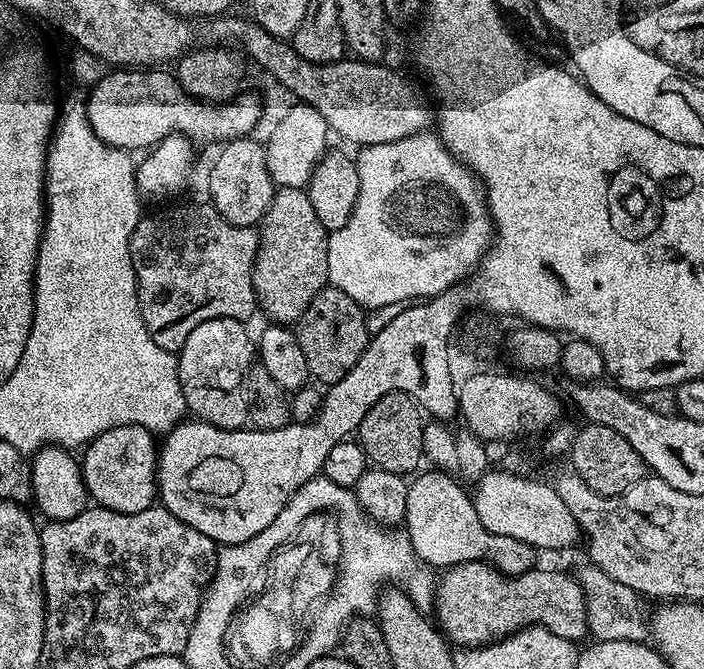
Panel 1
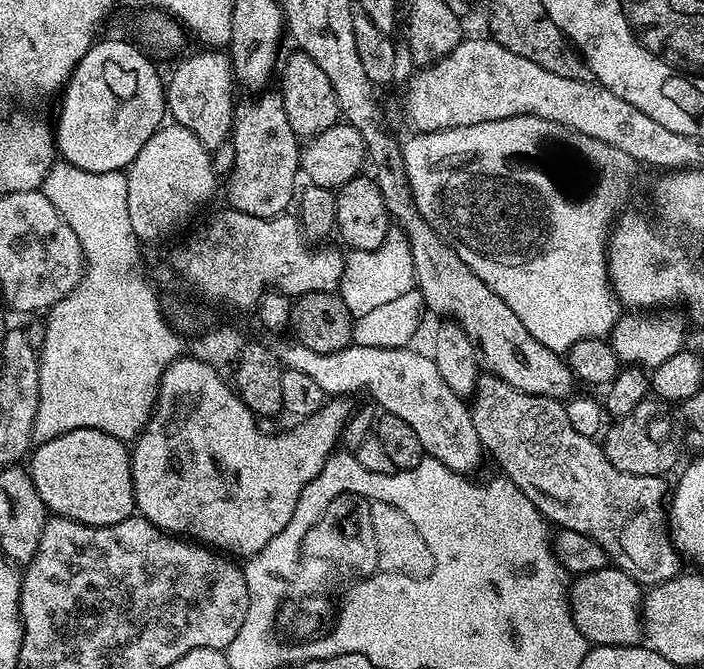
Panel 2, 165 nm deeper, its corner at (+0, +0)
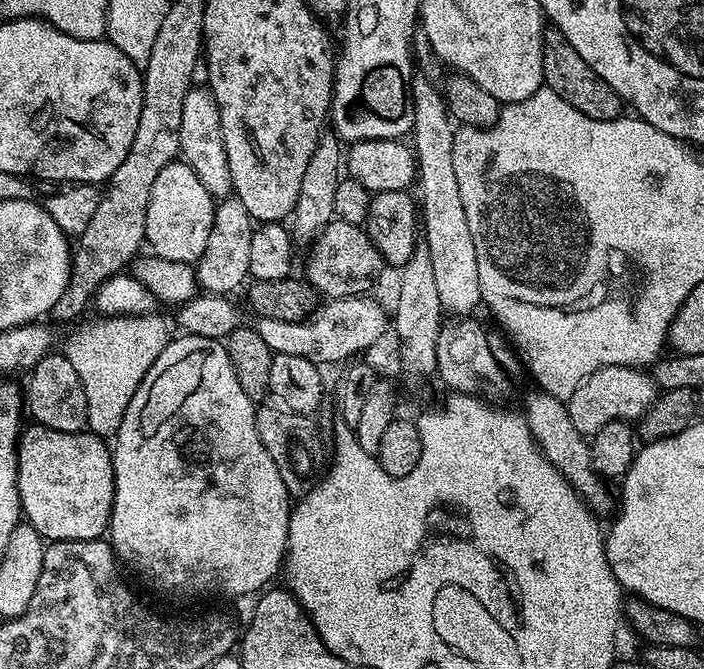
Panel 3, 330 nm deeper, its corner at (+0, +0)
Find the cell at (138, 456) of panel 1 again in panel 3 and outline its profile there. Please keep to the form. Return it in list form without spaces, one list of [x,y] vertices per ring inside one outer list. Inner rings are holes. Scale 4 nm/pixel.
[[[29,423],[21,431],[16,445],[18,458],[18,494],[23,519],[38,530],[45,541],[98,540],[109,531],[114,502],[114,466],[112,448],[91,431],[62,433],[48,429],[42,424]]]

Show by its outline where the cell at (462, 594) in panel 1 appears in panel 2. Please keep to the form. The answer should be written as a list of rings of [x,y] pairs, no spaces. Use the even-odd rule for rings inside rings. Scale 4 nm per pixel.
[[[607,566],[571,581],[568,607],[572,621],[592,646],[636,646],[642,640],[642,586],[621,568]]]

